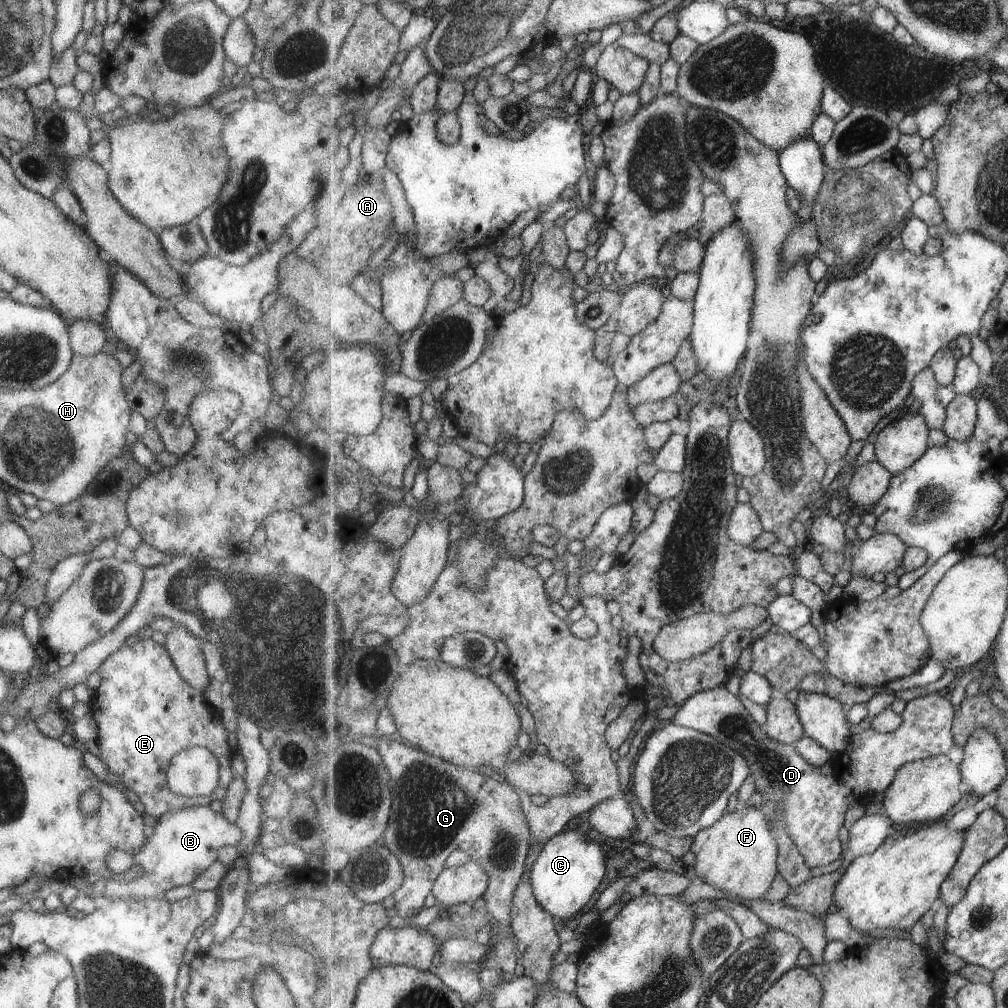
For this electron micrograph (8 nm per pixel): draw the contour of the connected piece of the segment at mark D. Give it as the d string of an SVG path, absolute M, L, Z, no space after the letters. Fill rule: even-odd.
M725 685L714 689L698 692L681 705L673 722L678 725L695 729L696 731L714 736L719 742L735 749L742 754L750 764L751 776L755 780L755 790L763 796L771 806L775 815L782 815L786 823L787 832L795 844L800 848L801 854L806 858L810 867L827 866L841 856L841 828L845 824L847 810L858 802L867 803L866 795L875 798L879 793L885 793L894 782L899 768L911 761L925 760L932 756L949 754L955 746L954 720L957 712L949 701L948 695L931 693L924 697L917 697L909 703L903 714L902 725L892 733L880 733L872 726L858 734L849 737L849 746L843 754L833 756L831 761L832 773L823 774L821 768L811 764L797 749L796 746L785 744L772 739L763 727L751 716L739 696L734 696L725 688Z

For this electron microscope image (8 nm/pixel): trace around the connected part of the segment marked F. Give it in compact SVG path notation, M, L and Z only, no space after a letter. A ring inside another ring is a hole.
M739 804L735 811L724 813L711 827L698 832L691 851L696 857L695 875L727 895L735 895L732 901L737 903L765 899L779 875L777 836L767 814L761 808L752 808L748 804Z

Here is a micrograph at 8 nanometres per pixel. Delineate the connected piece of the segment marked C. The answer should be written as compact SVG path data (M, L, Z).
M575 831L561 832L546 844L532 865L532 887L542 907L561 923L570 919L570 925L581 910L591 902L591 896L601 886L607 868L605 854L599 844L589 842L587 834Z

